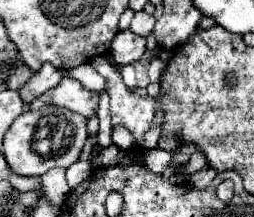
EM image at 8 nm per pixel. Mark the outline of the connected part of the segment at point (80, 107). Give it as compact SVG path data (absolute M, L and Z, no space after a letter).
M63 77L63 81L49 89L45 95L37 97L33 103L29 103L29 111L37 111L45 105L57 105L57 107L65 107L69 111L81 113L85 117L97 113L97 101L99 97L91 91L87 91L79 81L71 79L71 77Z

